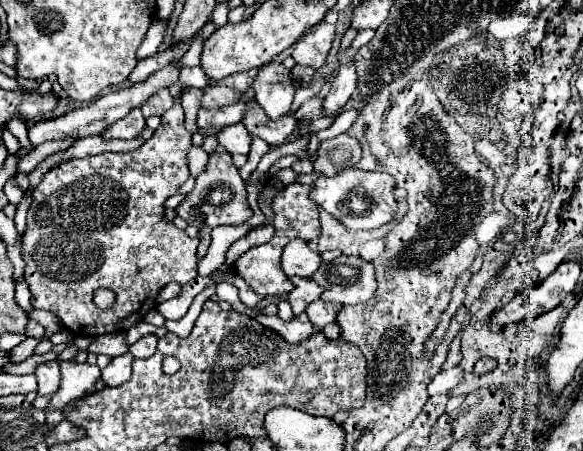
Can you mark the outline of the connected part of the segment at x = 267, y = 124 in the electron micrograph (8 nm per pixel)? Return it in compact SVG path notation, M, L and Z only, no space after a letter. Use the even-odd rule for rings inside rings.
M241 93L239 101L243 101L247 105L247 111L243 115L243 125L247 127L247 131L255 137L261 137L271 147L283 145L285 139L291 135L291 131L297 125L297 119L293 117L293 113L289 113L277 121L269 119L265 115L265 111L261 109L261 105L255 101L255 97L249 93Z

